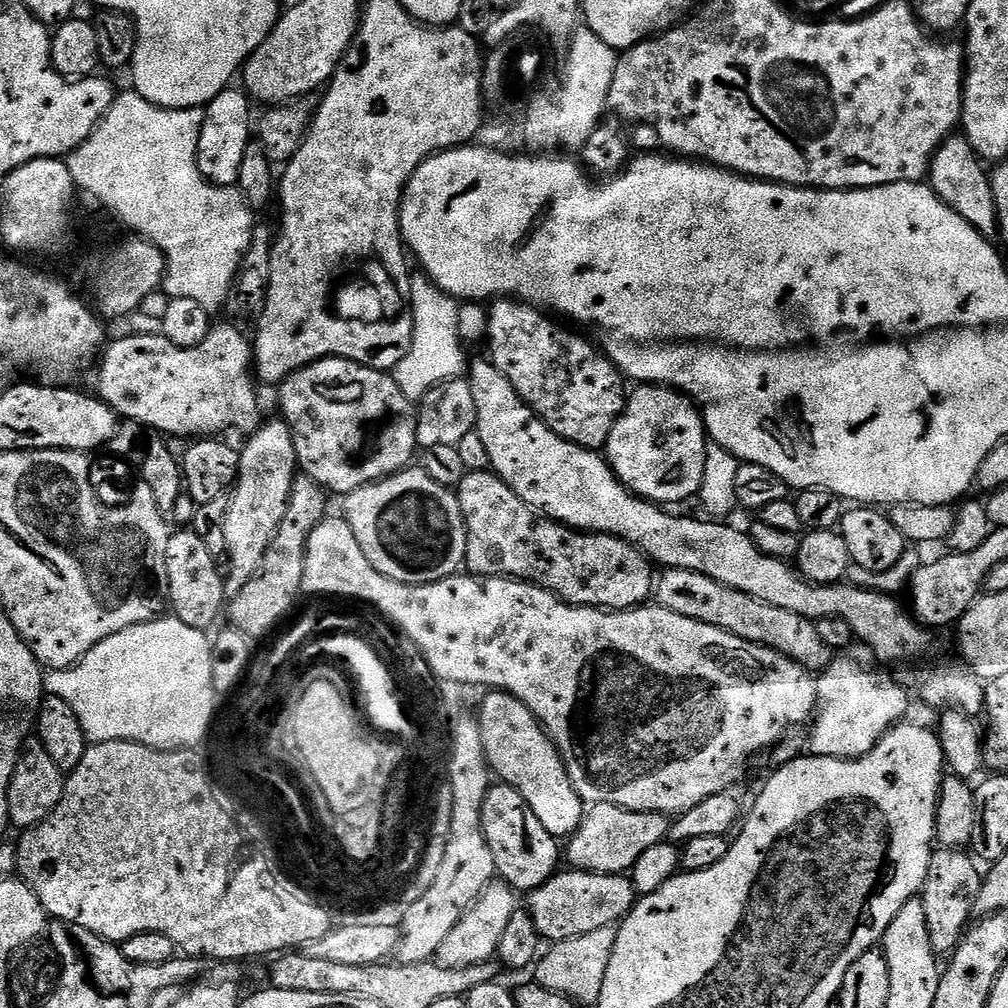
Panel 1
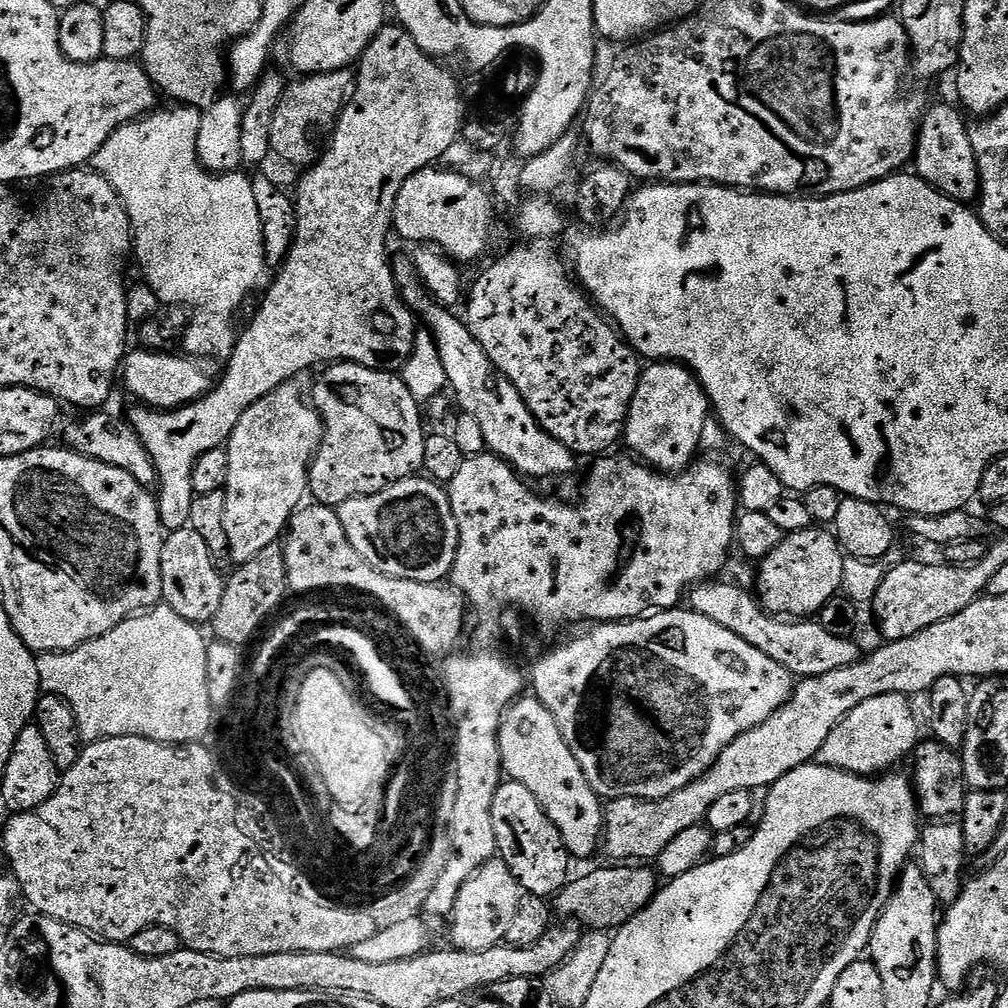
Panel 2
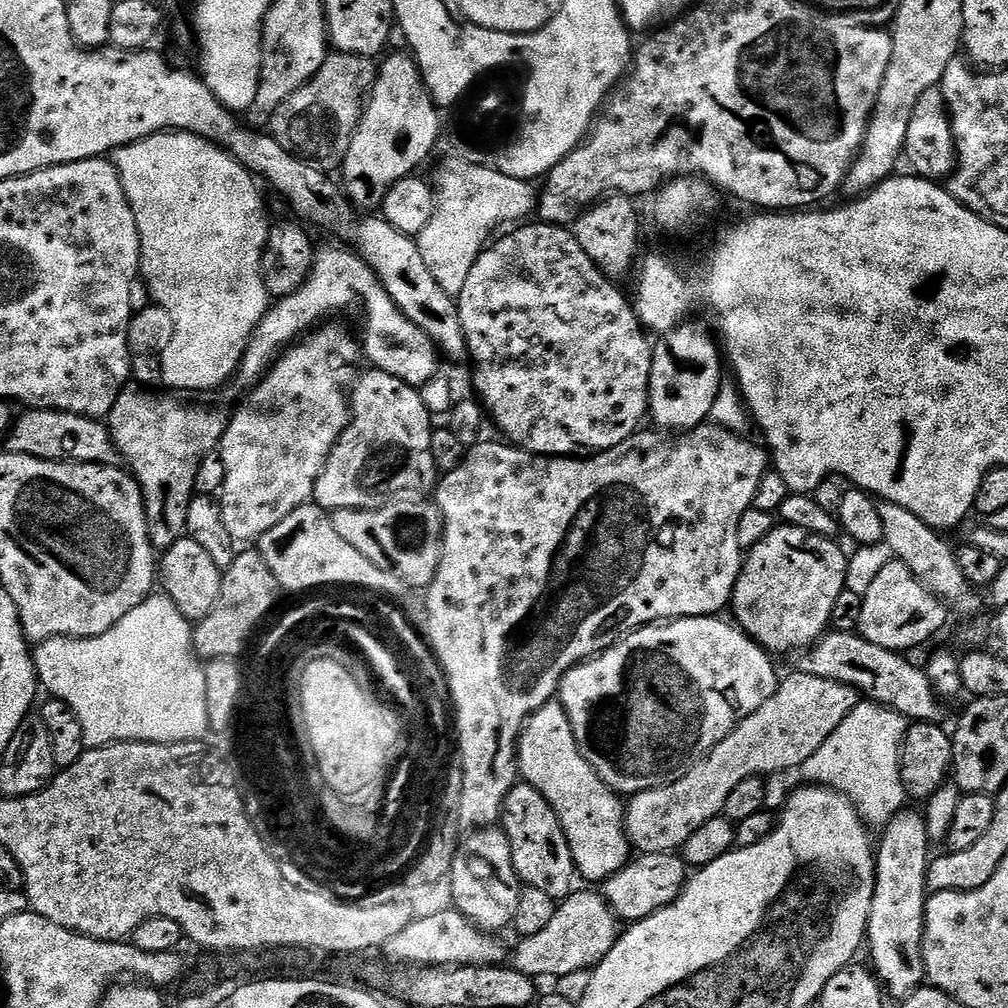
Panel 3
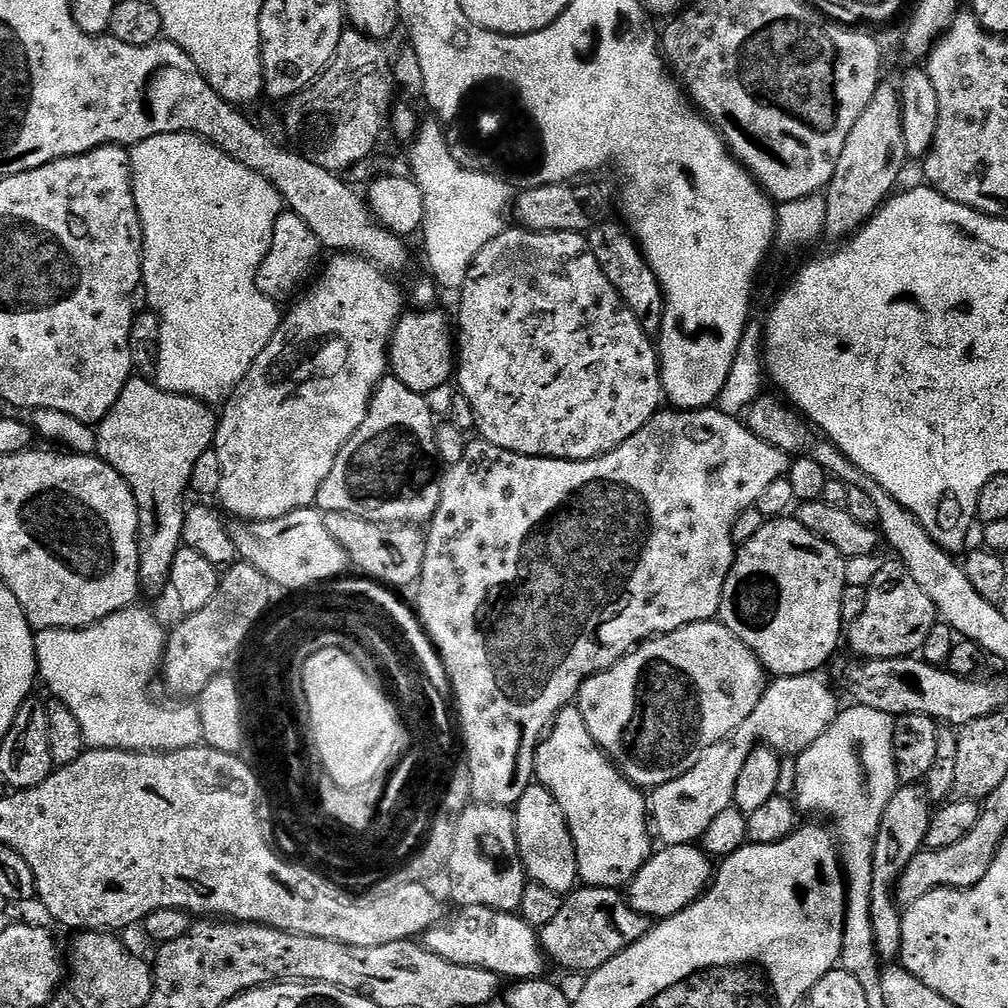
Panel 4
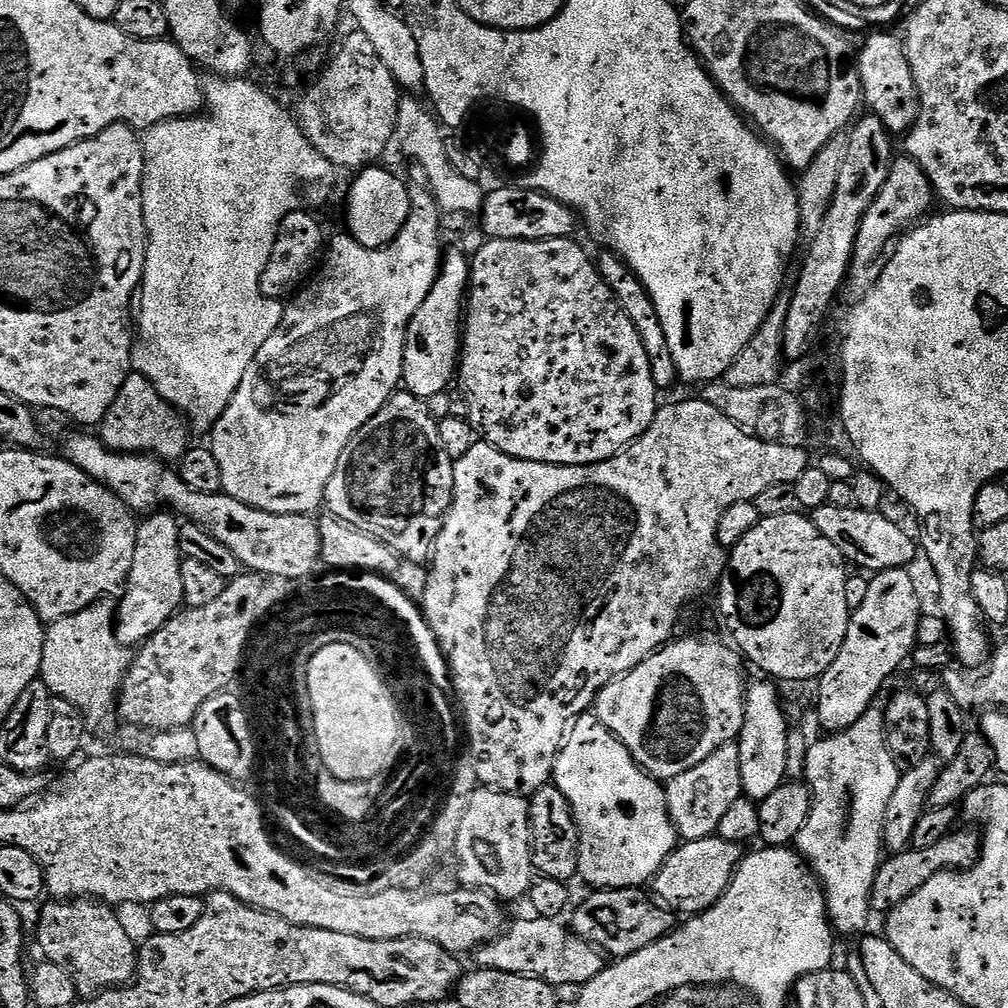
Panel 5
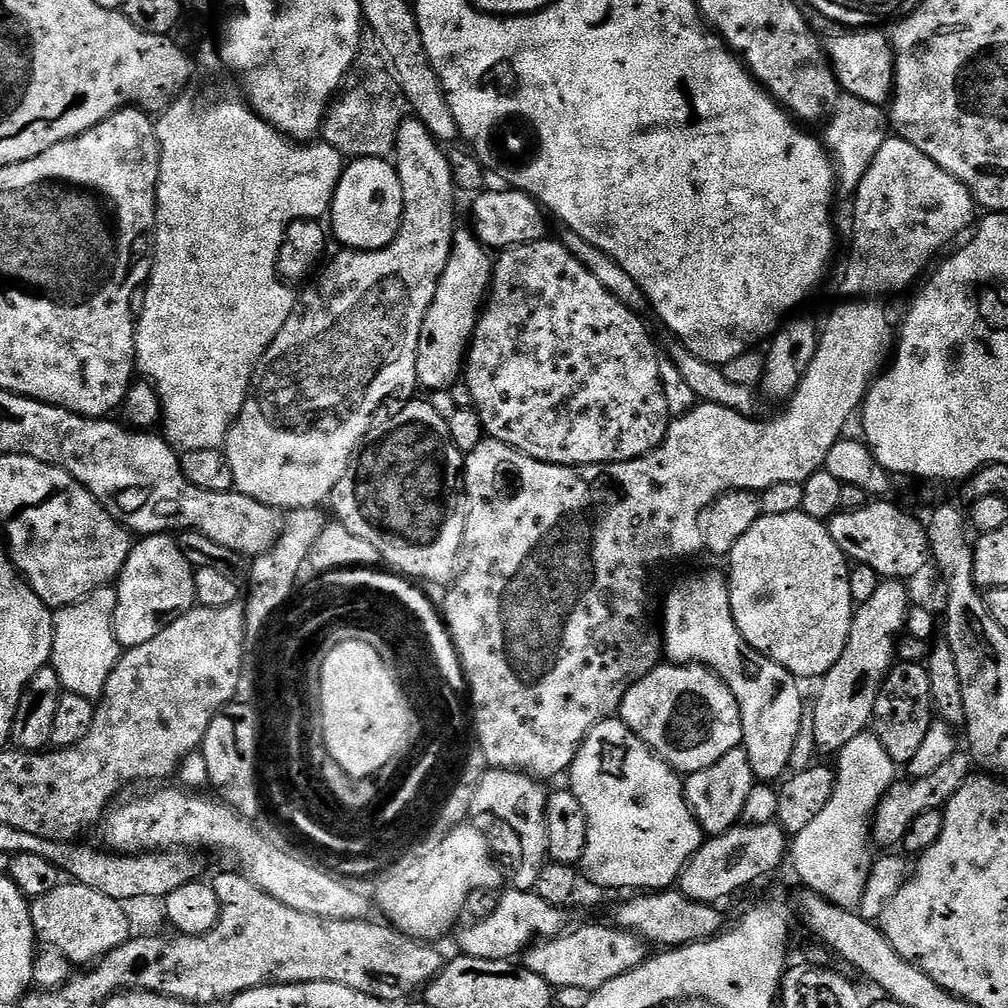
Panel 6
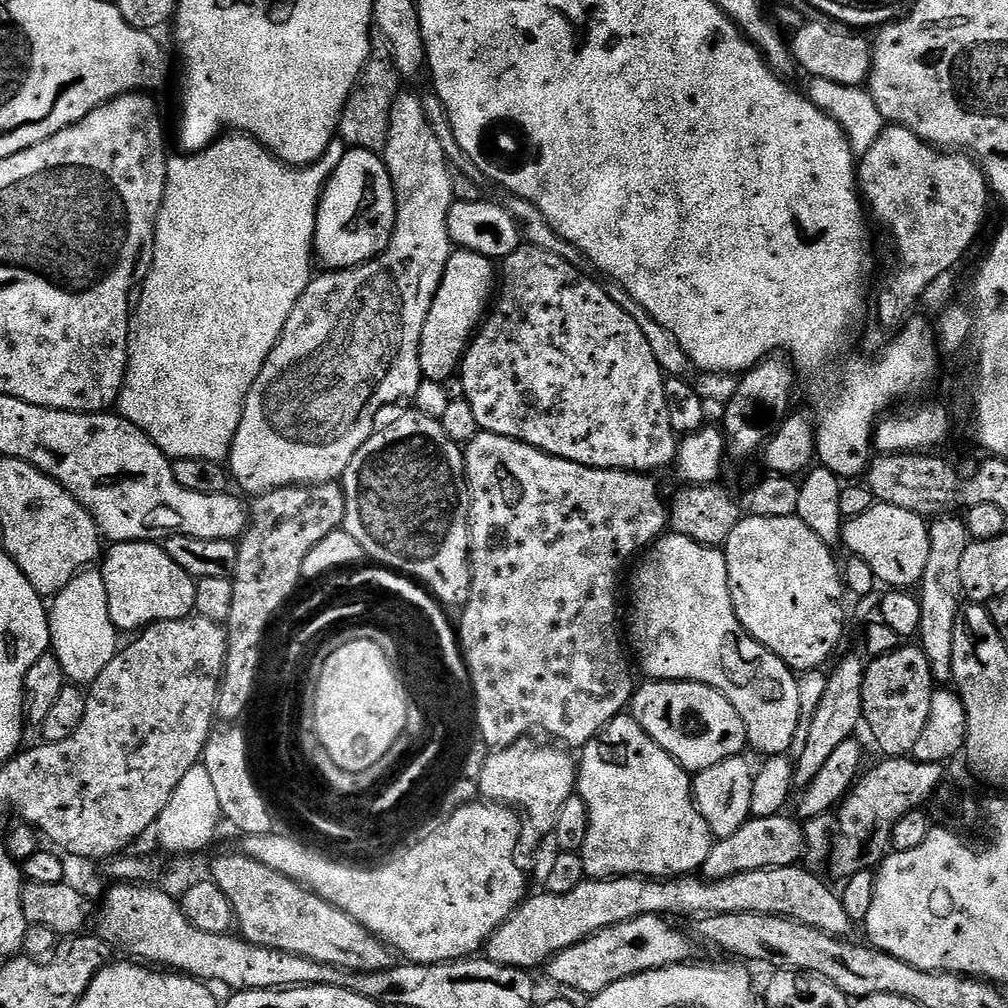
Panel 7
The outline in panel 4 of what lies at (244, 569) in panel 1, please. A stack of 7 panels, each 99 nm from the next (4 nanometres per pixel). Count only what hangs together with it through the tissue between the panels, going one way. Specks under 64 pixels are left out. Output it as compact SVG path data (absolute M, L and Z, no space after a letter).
M336 254L331 258L333 260L325 266L324 273L316 280L316 285L308 293L305 294L304 292L296 301L301 300L289 312L283 313L274 338L270 338L266 350L262 350L262 354L258 354L258 358L254 362L254 366L250 366L246 378L242 378L240 385L228 397L222 408L224 413L222 411L219 413L214 445L214 451L218 454L218 462L222 462L222 486L220 487L218 504L221 504L219 507L229 517L236 516L232 518L239 518L244 522L273 520L274 518L282 518L299 508L313 507L322 482L326 482L326 474L330 474L330 470L334 470L337 454L342 450L342 446L346 446L346 442L350 442L350 438L356 433L358 426L362 426L362 422L366 422L366 414L372 401L372 395L376 393L377 386L389 375L388 350L392 343L392 333L396 331L396 323L400 321L401 315L405 311L405 293L404 296L400 293L399 286L392 281L395 279L389 273L378 265L369 262L365 256Z

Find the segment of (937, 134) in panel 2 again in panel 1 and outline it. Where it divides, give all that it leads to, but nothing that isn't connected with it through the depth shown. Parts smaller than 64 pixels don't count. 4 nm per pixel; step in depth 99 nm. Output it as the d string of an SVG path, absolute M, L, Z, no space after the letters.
M953 134L941 144L934 154L927 179L936 196L942 198L942 202L946 202L946 206L950 206L954 214L962 214L962 218L966 218L966 222L970 222L970 226L974 226L974 230L978 230L984 236L992 238L997 235L998 221L992 178L985 161L977 156L964 135Z

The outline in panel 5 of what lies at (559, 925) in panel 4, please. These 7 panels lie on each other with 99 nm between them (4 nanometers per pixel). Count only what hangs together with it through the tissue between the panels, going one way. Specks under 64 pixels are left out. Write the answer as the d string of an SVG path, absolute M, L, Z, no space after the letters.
M605 888L591 894L593 896L586 897L580 905L575 905L576 913L574 908L570 927L576 935L609 957L633 956L638 954L638 950L646 950L646 946L677 931L677 913L649 895L644 888Z

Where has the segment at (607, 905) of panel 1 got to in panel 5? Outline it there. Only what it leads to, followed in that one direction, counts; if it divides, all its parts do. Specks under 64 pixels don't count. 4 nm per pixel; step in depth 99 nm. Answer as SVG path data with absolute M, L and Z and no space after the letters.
M718 834L681 843L670 854L670 858L666 858L656 879L651 881L651 891L661 904L677 914L685 912L685 917L691 918L718 903L722 894L731 886L736 869L745 855L741 845L726 842Z

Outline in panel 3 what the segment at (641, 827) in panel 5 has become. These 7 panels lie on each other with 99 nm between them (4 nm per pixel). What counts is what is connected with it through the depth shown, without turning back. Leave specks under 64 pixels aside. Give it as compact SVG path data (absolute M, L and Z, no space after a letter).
M559 699L546 702L546 706L528 717L516 746L516 762L523 783L534 786L558 814L570 842L576 871L583 879L585 876L588 880L603 882L627 866L630 845L628 833L624 831L625 801L606 786L594 766L582 758L570 718Z

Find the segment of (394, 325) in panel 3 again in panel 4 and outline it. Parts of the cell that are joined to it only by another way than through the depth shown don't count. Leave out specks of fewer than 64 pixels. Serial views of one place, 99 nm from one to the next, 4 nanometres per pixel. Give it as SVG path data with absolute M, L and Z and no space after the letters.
M409 314L401 315L392 333L388 350L390 372L410 390L426 394L438 390L438 386L449 383L454 376L454 332L444 320L415 320Z

